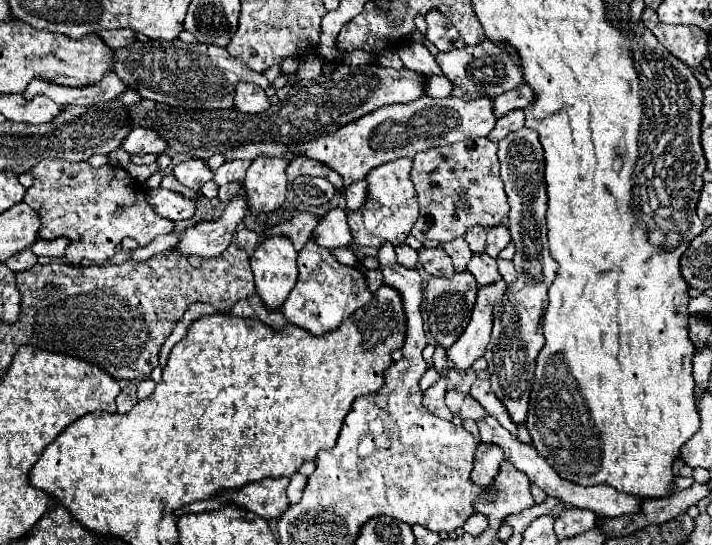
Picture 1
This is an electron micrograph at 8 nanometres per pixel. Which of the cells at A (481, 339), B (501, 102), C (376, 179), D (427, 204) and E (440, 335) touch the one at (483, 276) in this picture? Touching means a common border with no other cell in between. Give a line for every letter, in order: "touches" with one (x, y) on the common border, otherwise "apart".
A: touches (491, 283)
B: apart
C: apart
D: apart
E: touches (474, 278)

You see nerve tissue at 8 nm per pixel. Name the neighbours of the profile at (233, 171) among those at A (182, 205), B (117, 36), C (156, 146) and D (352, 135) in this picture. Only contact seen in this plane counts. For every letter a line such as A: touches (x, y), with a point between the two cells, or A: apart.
A: apart
B: apart
C: apart
D: touches (239, 158)

